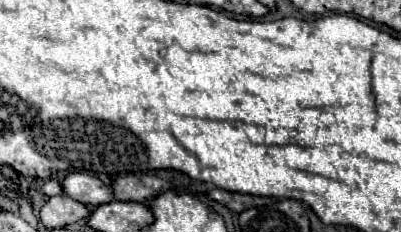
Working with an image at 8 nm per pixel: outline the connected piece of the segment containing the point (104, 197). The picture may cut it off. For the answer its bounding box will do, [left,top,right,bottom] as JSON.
[61,173,115,207]

